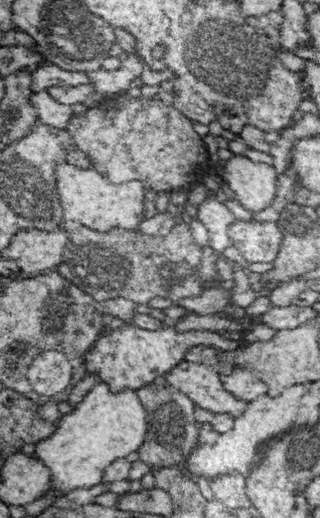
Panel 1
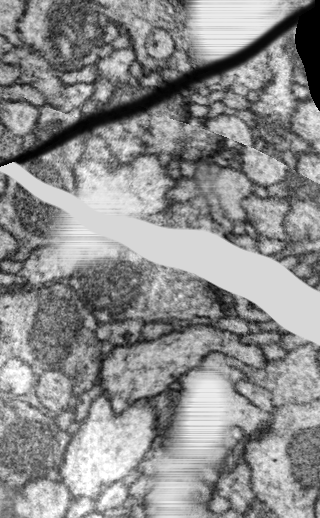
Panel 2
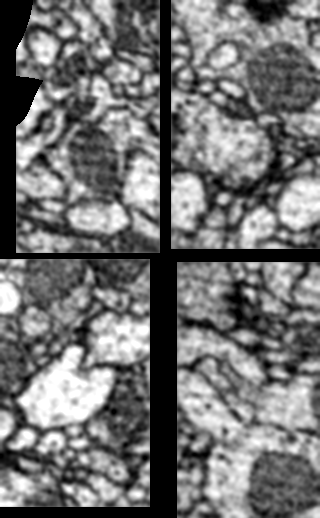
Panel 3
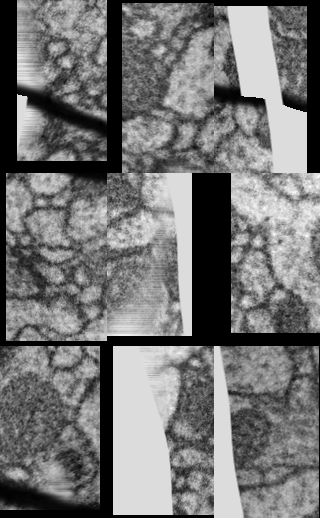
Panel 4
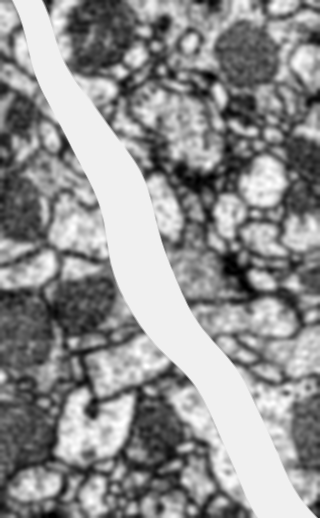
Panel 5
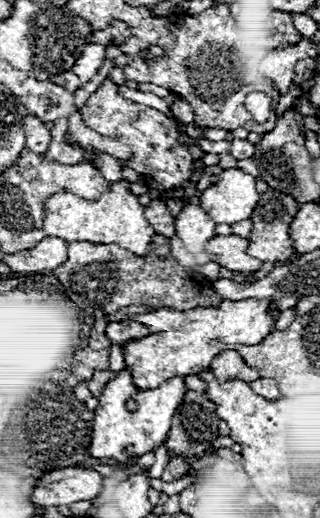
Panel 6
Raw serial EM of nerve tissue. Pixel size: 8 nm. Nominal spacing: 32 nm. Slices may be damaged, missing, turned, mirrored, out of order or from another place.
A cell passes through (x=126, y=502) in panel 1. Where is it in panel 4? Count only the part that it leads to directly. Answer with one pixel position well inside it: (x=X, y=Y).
(x=186, y=502)

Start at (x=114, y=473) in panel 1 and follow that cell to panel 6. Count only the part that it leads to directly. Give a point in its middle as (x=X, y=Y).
(x=132, y=496)

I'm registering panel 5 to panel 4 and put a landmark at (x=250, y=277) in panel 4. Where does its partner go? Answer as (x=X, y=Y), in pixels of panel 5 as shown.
(x=194, y=483)

